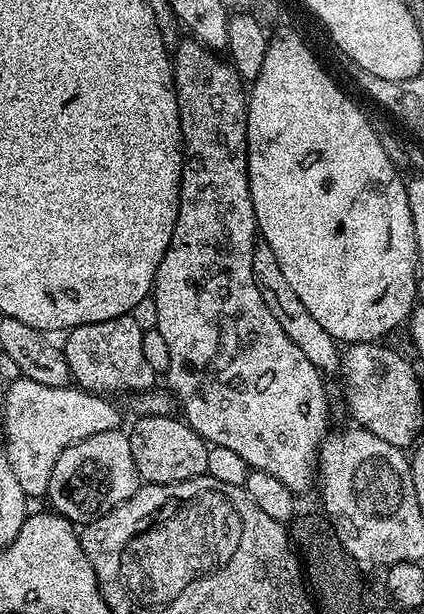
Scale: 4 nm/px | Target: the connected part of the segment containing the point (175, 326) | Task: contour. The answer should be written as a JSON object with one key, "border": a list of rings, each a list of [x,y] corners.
{"border":[[[191,38],[181,39],[180,44],[177,45],[172,56],[172,73],[176,79],[176,97],[180,111],[180,138],[184,150],[184,169],[180,175],[180,205],[174,234],[170,238],[170,246],[166,246],[166,254],[162,254],[162,262],[158,266],[158,274],[152,283],[150,293],[154,306],[158,306],[158,326],[156,328],[162,334],[162,338],[166,338],[166,347],[170,350],[170,366],[166,373],[169,384],[167,387],[178,401],[178,408],[184,411],[181,412],[183,419],[187,420],[189,426],[203,440],[207,440],[209,445],[217,444],[226,446],[229,450],[235,450],[248,464],[249,469],[274,474],[274,478],[281,479],[283,483],[311,482],[315,485],[318,480],[317,464],[320,443],[324,441],[324,437],[330,431],[328,392],[324,389],[326,380],[279,326],[255,284],[252,269],[254,250],[258,243],[258,229],[248,181],[248,97],[245,81],[240,79],[240,75],[232,69],[231,63],[223,55],[217,54],[213,49],[202,46]]]}

